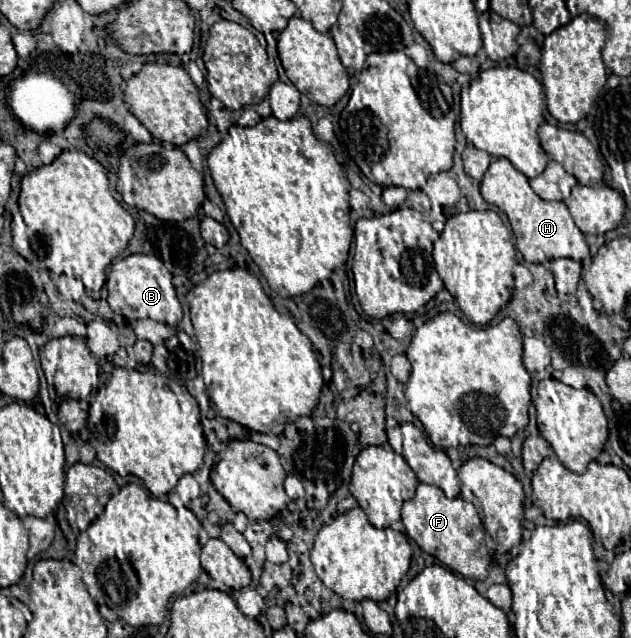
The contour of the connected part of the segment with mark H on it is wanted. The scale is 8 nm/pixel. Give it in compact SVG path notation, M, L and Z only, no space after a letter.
M496 158L490 162L488 172L480 184L482 198L498 206L510 220L512 232L516 236L516 248L522 252L528 264L546 264L554 258L584 260L590 252L584 242L584 234L574 224L564 202L546 202L528 184L528 178L518 172L506 158Z

